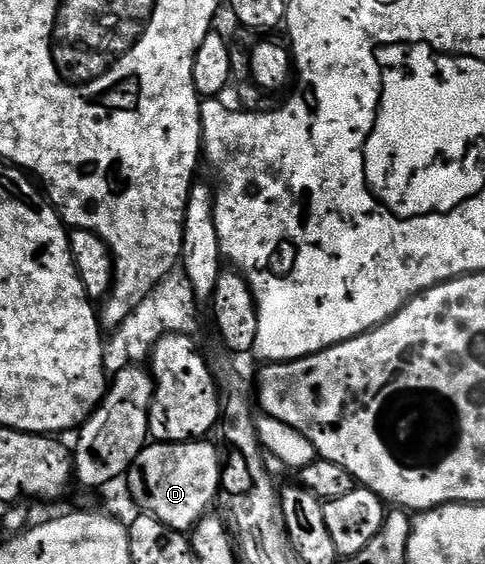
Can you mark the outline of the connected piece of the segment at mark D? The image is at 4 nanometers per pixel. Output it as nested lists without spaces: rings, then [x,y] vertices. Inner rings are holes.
[[[207,439],[161,441],[144,446],[125,476],[126,486],[131,489],[132,497],[142,512],[152,513],[154,517],[161,519],[161,523],[184,531],[194,530],[195,526],[212,512],[211,504],[221,497],[225,461],[220,450],[215,450],[209,442]]]

